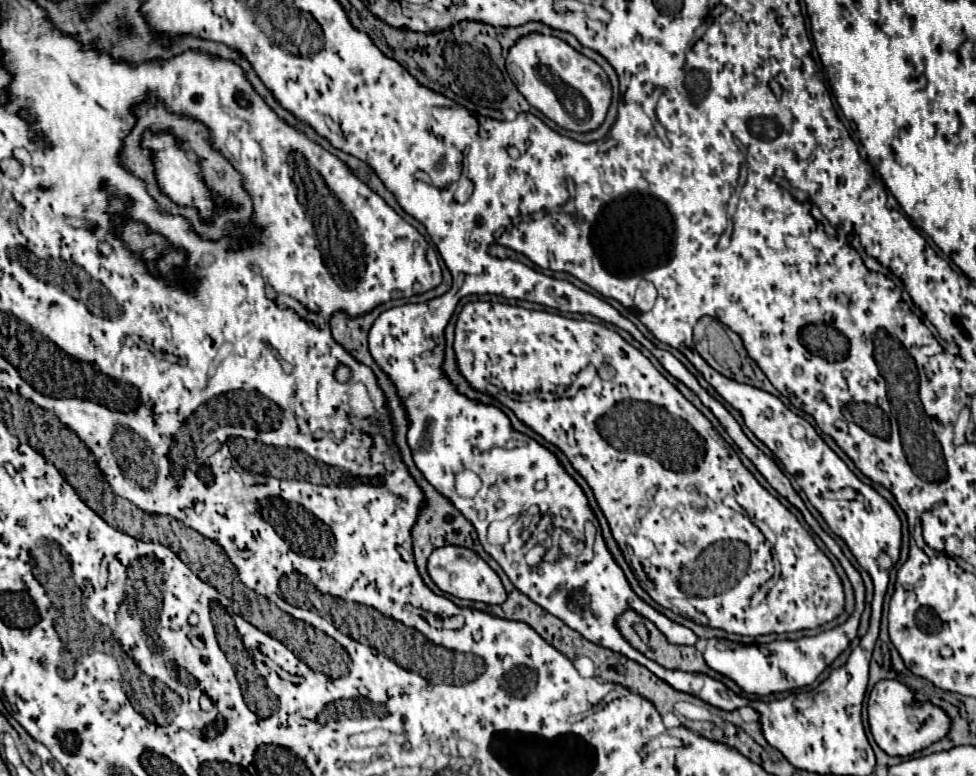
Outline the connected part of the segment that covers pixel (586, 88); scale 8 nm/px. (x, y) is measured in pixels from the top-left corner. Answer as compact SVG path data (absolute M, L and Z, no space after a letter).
M531 33L521 37L509 51L507 71L523 97L559 127L587 133L603 125L611 105L611 85L607 73L585 55L557 37Z

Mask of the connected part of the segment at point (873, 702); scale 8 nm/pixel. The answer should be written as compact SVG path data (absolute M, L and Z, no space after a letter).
M895 679L879 681L873 687L867 701L867 711L869 711L869 727L875 737L875 743L887 755L899 755L899 757L913 755L915 751L921 751L931 743L939 741L941 737L947 735L951 723L945 711L941 711L939 707L931 703L915 703L913 691Z

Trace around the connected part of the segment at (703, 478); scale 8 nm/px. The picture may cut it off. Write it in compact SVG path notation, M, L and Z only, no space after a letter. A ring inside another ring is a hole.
M471 301L459 313L453 347L459 371L465 375L465 379L475 389L493 395L503 405L513 409L525 425L529 425L549 443L557 445L569 457L571 465L587 479L589 487L595 489L597 503L609 521L613 537L617 543L633 547L643 571L655 585L655 589L647 593L659 605L699 625L719 627L739 635L813 629L833 621L843 613L843 585L839 583L833 563L815 545L813 537L801 527L797 517L751 475L751 471L741 463L733 447L715 431L709 419L695 409L677 391L677 387L671 385L651 365L651 361L621 335L601 323L575 321L555 313L529 311L507 303ZM587 365L593 365L595 369L609 365L615 369L615 375L611 379L601 379L597 375L591 385L577 389L577 375ZM755 521L765 521L765 525L775 533L773 547L779 559L779 573L775 571L773 553L767 547L767 539ZM741 541L749 547L751 573L743 575L743 579L739 579L731 591L723 591L723 595L711 595L711 599L687 599L687 595L697 595L695 591L713 591L713 585L717 589L719 583L723 583L723 571L743 571L745 545Z

